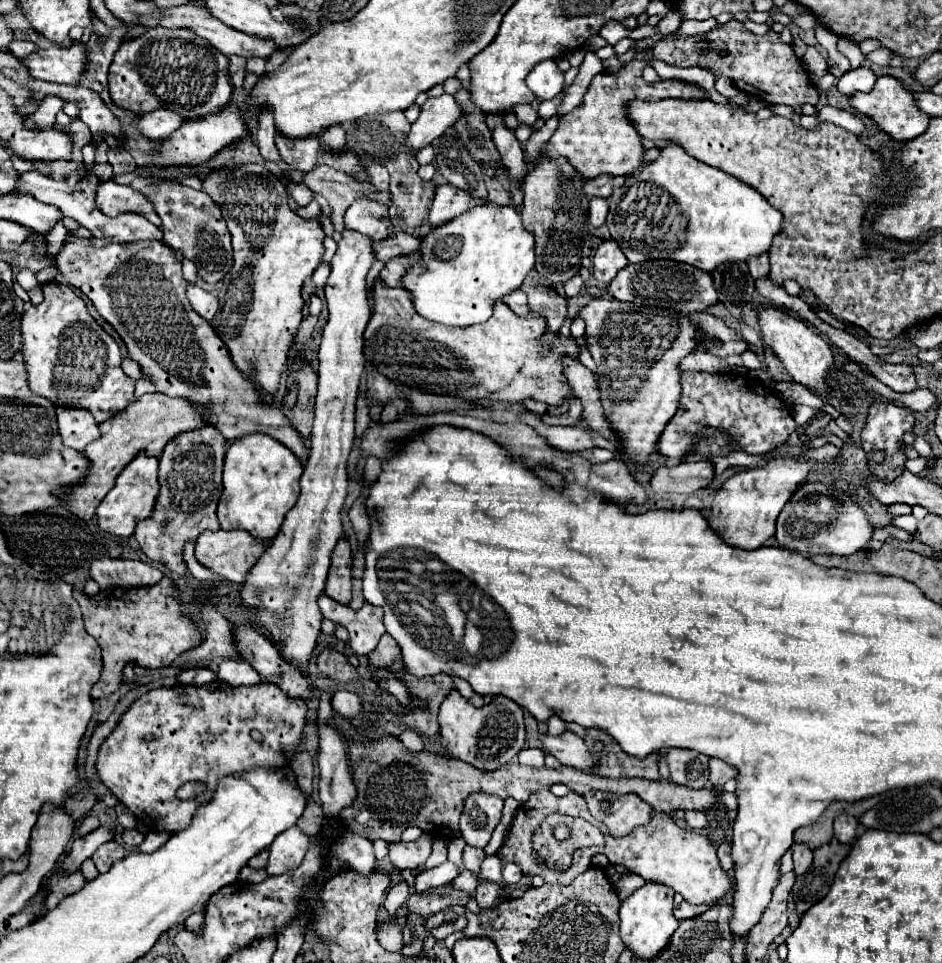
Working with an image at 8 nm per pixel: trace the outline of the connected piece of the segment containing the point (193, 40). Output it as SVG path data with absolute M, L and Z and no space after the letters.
M155 26L119 46L109 68L109 92L117 106L137 114L157 108L173 110L183 118L217 114L233 94L229 58L193 30Z

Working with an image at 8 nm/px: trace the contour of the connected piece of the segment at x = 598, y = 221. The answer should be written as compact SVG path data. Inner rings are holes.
M591 198L589 202L589 224L599 228L605 224L605 218L607 218L607 212L609 212L609 204L605 198Z

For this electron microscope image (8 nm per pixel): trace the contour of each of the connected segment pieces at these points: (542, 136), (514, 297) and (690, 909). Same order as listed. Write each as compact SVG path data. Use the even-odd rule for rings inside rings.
M551 116L549 120L545 120L545 124L529 138L529 142L527 142L527 160L529 160L529 164L531 162L535 162L541 154L543 154L543 146L545 146L545 142L553 136L553 132L555 132L555 128L557 128L557 116Z
M513 290L511 294L507 294L503 298L503 302L517 314L517 316L527 316L529 314L529 308L527 308L527 298L521 290Z
M683 900L679 906L673 908L673 914L677 920L685 920L685 918L693 918L705 910L707 910L707 906L695 906L695 904L689 904L687 900Z

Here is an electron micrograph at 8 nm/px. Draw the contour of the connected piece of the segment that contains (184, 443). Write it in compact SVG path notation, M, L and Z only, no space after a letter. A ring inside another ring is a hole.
M203 426L201 430L189 430L189 434L173 438L159 458L161 492L153 514L137 522L135 538L151 560L167 564L175 576L187 574L187 564L183 560L185 544L197 542L197 536L205 530L221 528L217 520L217 502L223 492L221 474L227 444L227 438L215 426Z

